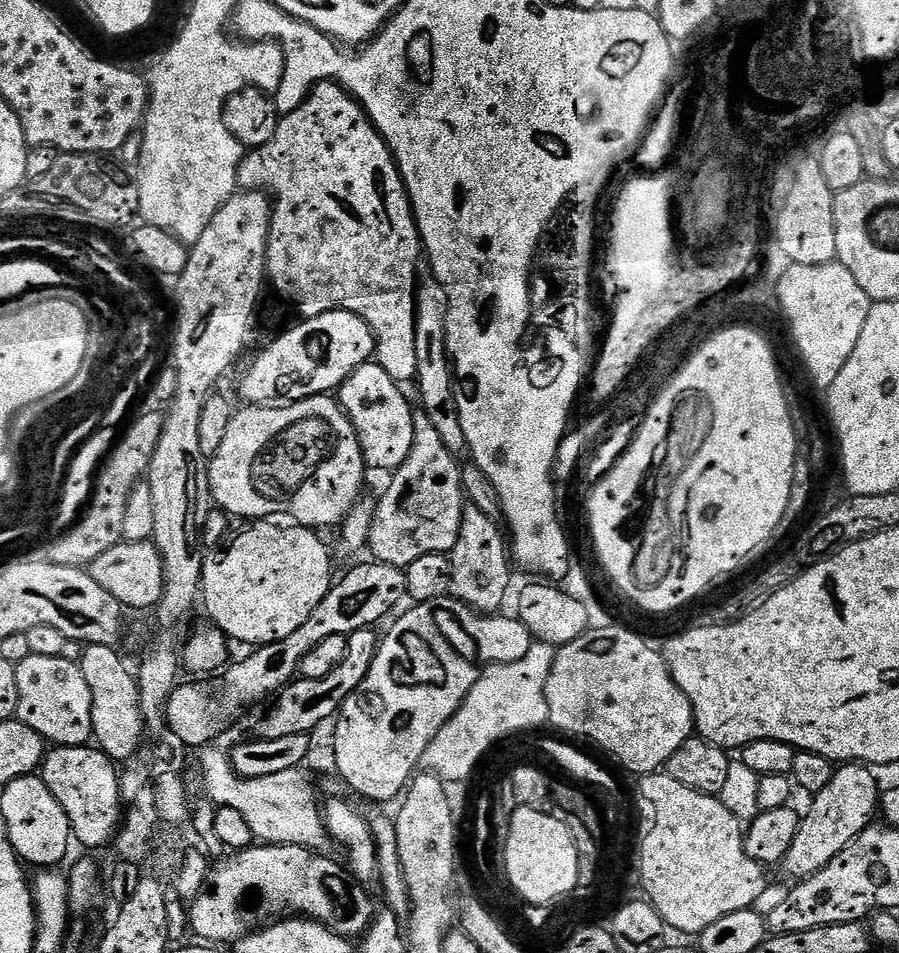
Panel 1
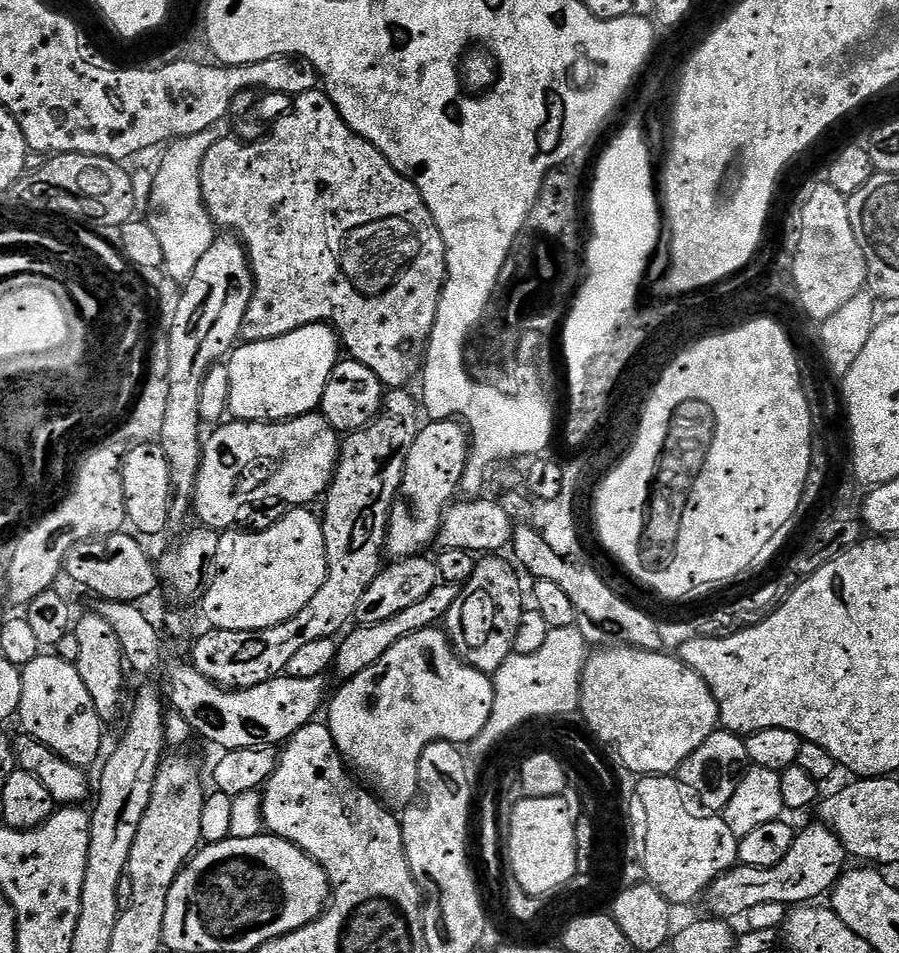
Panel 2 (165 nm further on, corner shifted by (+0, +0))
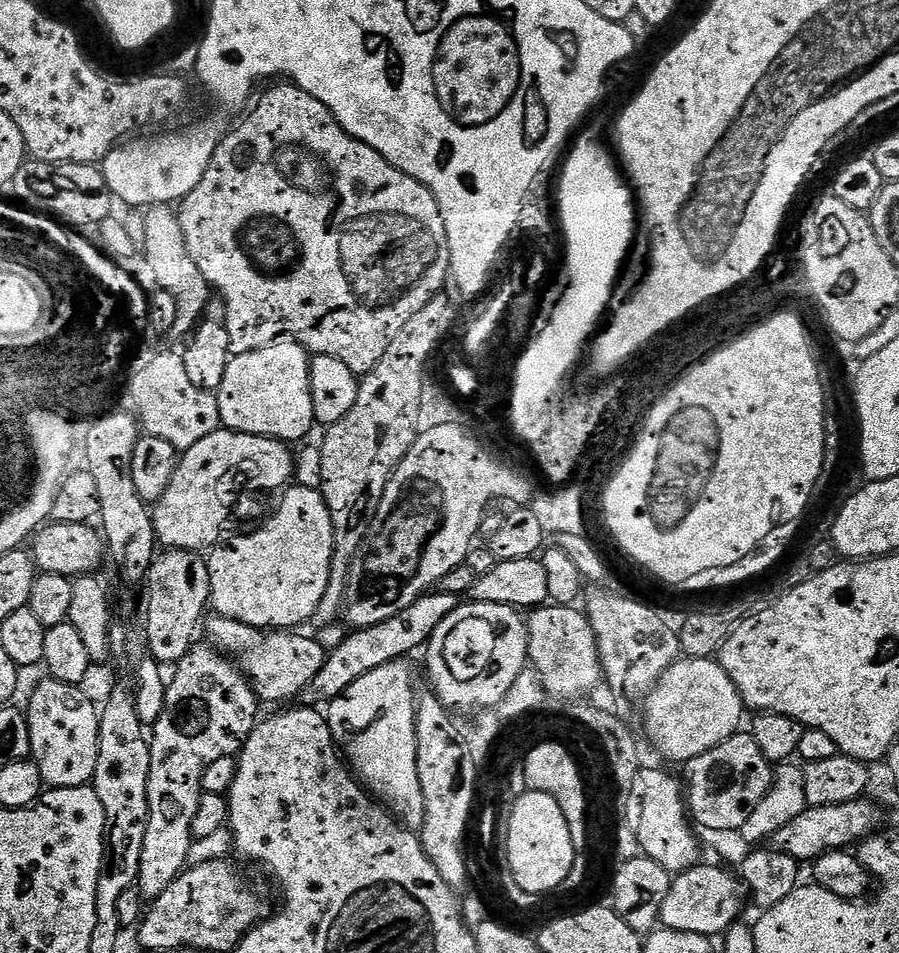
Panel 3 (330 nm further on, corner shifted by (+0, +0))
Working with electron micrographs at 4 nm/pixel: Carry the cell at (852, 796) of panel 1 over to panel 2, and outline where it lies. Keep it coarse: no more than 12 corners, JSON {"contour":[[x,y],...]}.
{"contour":[[800,828],[778,866],[740,864],[708,887],[713,917],[808,906],[845,871],[832,829]]}

